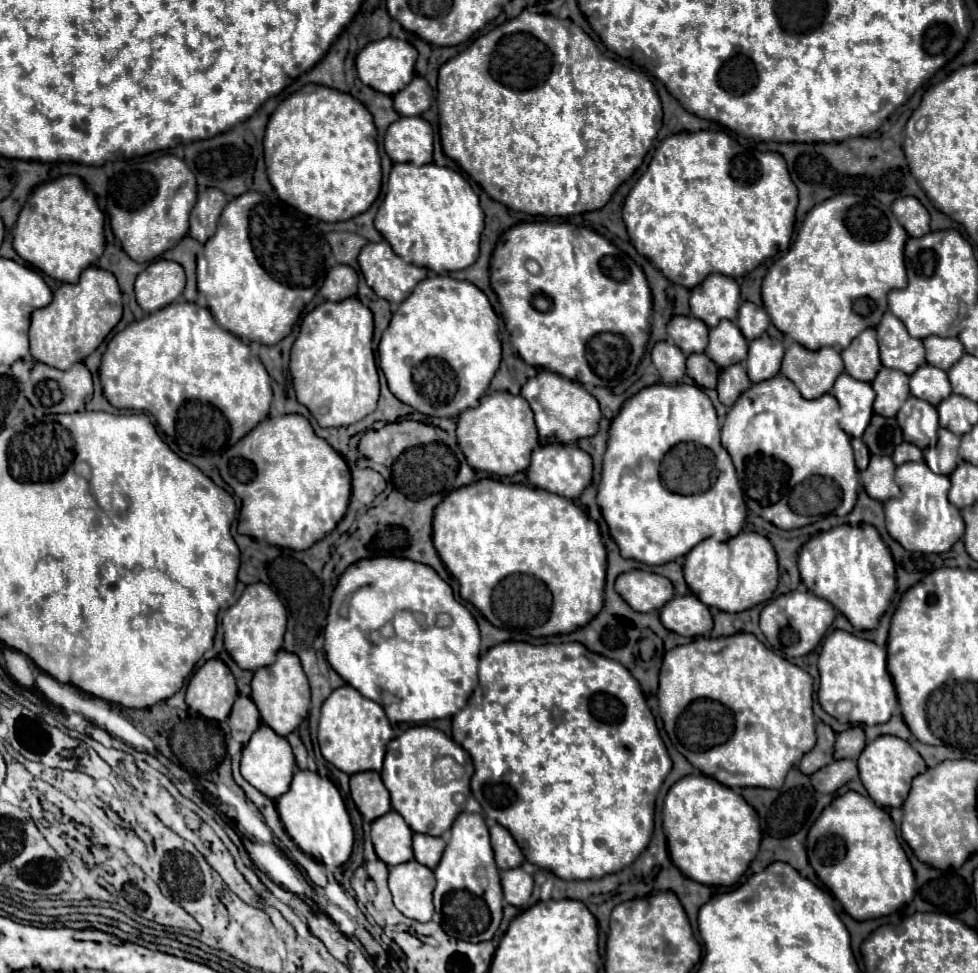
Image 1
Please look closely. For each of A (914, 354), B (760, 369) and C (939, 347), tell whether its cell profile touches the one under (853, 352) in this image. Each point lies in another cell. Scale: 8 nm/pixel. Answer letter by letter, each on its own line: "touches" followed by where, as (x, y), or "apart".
A: touches (878, 347)
B: apart
C: apart

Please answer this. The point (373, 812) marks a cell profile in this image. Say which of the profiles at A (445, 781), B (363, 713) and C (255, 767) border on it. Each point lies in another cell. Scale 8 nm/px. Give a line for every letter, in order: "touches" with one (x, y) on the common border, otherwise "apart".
A: touches (387, 790)
B: touches (366, 771)
C: apart

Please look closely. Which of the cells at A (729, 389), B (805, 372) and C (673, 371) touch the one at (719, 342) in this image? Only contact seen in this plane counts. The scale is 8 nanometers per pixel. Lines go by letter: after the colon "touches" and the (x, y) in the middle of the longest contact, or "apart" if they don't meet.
A: touches (732, 364)
B: apart
C: apart

